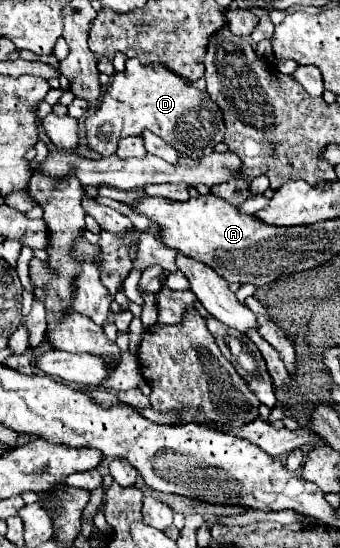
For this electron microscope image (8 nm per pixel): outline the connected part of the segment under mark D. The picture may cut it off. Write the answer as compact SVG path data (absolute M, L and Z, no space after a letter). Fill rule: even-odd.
M130 58L126 70L112 76L98 108L84 120L84 128L88 148L100 156L114 154L122 138L142 136L144 130L154 132L182 154L206 156L212 154L218 142L222 142L224 118L206 92L188 86L180 76L164 70L164 66L144 66L136 62L136 58Z

